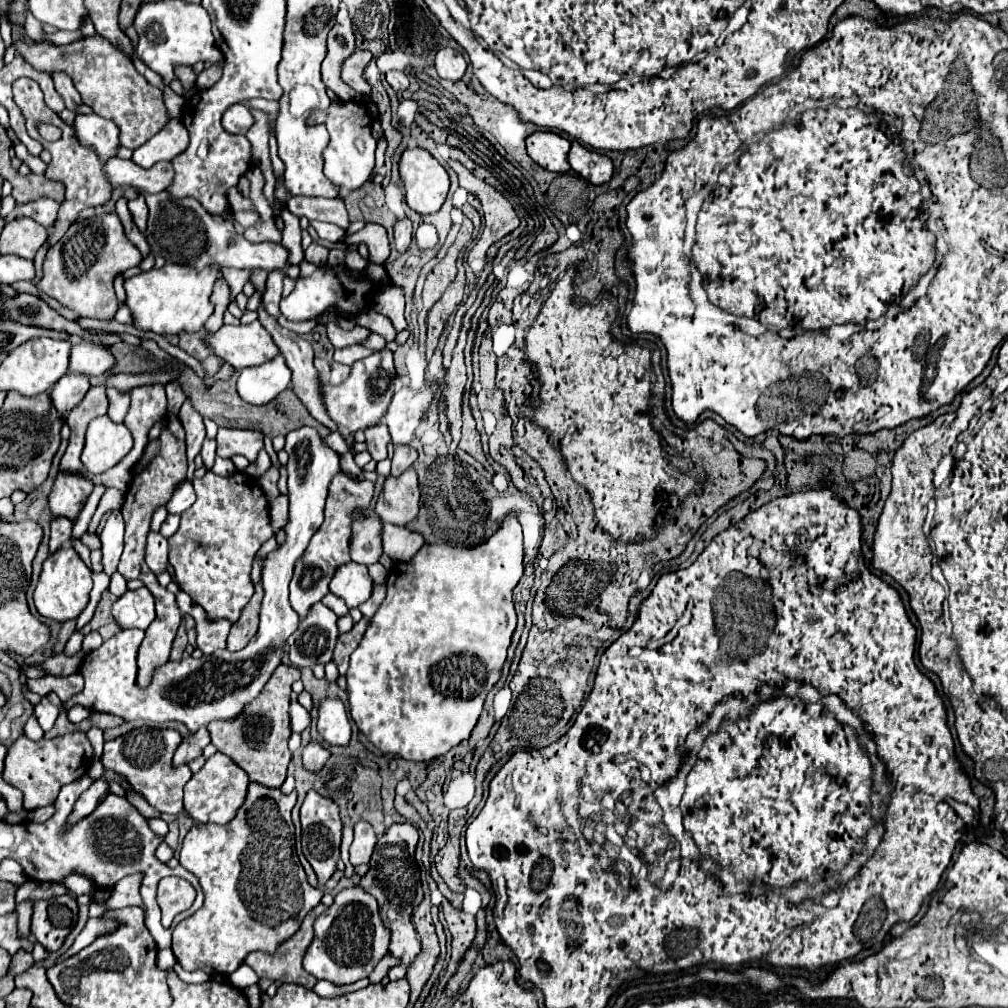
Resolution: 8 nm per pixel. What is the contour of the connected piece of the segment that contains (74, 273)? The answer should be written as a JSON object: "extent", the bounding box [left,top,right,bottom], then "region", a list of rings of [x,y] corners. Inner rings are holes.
{"extent":[37,213,143,321],"region":[[[115,213],[79,219],[69,227],[61,241],[47,251],[43,261],[43,277],[37,281],[37,287],[45,295],[57,299],[63,307],[75,311],[79,317],[111,321],[117,311],[113,279],[131,267],[139,267],[141,261],[143,255],[125,237],[123,225]]]}

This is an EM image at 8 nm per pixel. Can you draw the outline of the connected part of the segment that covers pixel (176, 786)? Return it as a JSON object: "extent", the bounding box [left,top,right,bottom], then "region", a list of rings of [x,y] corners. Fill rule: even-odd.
{"extent":[101,727,193,815],"region":[[[149,727],[133,729],[113,741],[105,743],[101,763],[105,765],[105,769],[111,769],[111,771],[123,775],[129,781],[129,785],[137,793],[141,793],[149,801],[149,805],[153,805],[157,811],[177,815],[184,810],[183,789],[185,783],[193,775],[189,771],[189,767],[185,767],[185,765],[179,769],[171,767],[171,757],[179,743],[181,743],[181,735],[175,729],[149,729]]]}

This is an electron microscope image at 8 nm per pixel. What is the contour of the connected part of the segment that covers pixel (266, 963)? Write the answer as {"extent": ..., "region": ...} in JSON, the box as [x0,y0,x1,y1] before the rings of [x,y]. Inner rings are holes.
{"extent":[247,905,325,989],"region":[[[317,905],[301,923],[299,931],[291,937],[291,941],[285,941],[279,945],[275,955],[267,953],[251,953],[247,957],[247,965],[265,979],[271,981],[281,981],[281,983],[297,983],[307,989],[313,989],[317,979],[311,977],[303,967],[301,961],[307,953],[307,947],[313,941],[313,923],[315,919],[325,911],[325,905]]]}

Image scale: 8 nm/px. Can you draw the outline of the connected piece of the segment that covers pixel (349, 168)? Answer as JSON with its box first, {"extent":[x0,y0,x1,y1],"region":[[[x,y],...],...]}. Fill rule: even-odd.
{"extent":[311,103,375,191],"region":[[[331,103],[329,111],[315,111],[311,117],[313,123],[325,123],[331,135],[331,141],[323,153],[325,159],[325,175],[329,181],[339,185],[341,189],[353,191],[359,189],[375,167],[375,139],[371,135],[371,117],[367,117],[367,109],[361,103]]]}

